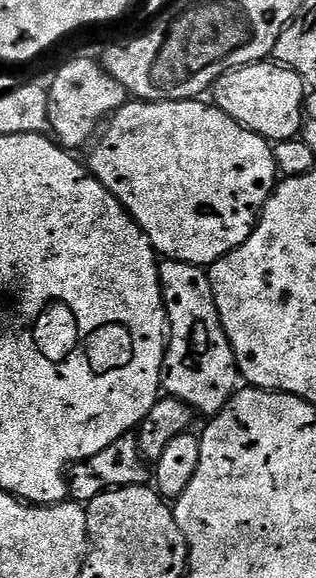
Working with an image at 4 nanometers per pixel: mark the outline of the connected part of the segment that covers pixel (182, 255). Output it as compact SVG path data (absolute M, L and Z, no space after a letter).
M129 100L103 126L86 164L135 219L161 258L210 267L250 239L264 205L272 198L278 174L272 145L205 101Z

